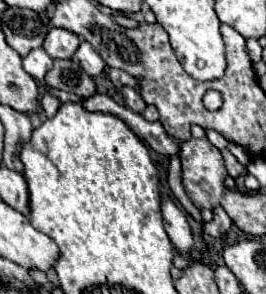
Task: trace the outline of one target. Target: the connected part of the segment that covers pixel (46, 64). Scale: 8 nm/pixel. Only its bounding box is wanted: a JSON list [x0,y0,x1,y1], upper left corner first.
[23,48,53,80]

